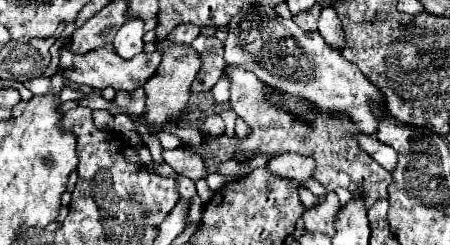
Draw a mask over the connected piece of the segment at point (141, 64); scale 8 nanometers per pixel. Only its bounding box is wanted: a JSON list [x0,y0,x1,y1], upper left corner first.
[58,38,162,90]

